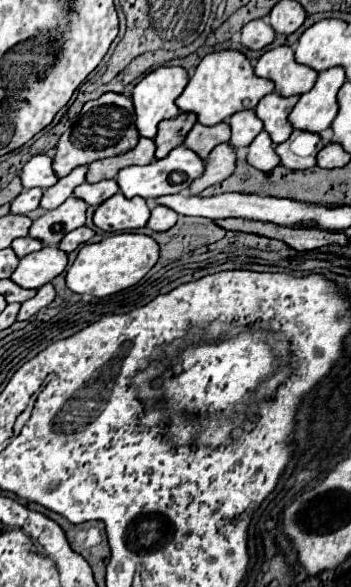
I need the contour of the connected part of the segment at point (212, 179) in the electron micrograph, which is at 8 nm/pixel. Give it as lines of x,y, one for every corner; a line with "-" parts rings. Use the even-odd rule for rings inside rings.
228,143
218,145
218,147
208,155
204,173
202,173
198,179
192,181
190,193
192,193
192,195
200,195
206,187
228,179
230,173
234,171
234,165
236,165
236,153
234,153
234,149
230,149

